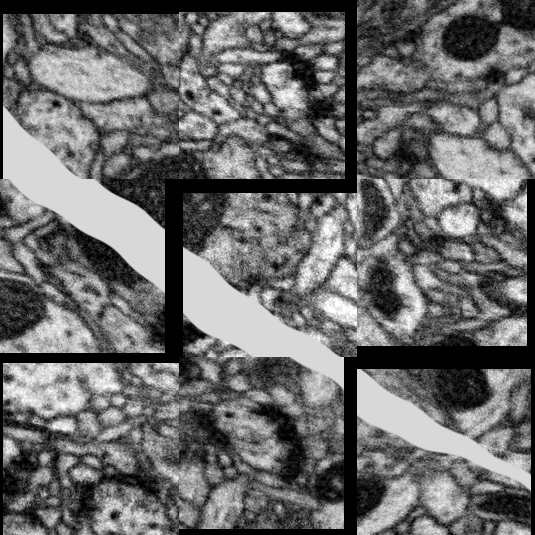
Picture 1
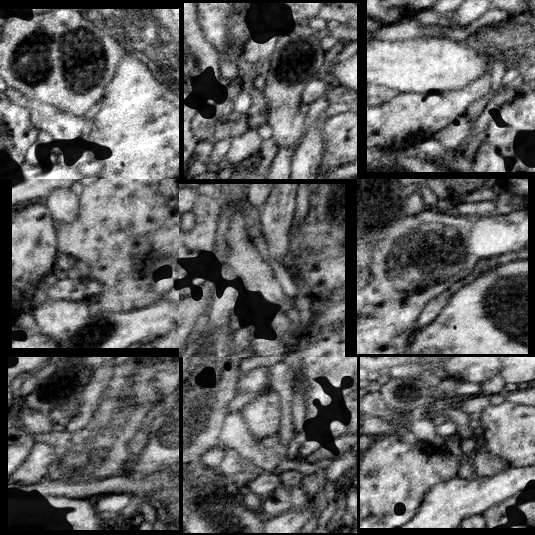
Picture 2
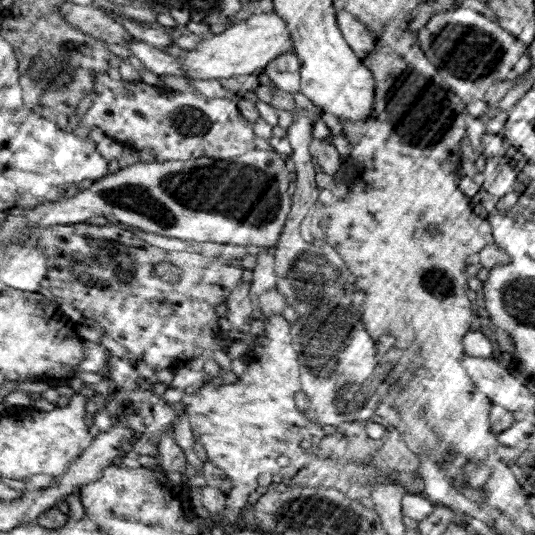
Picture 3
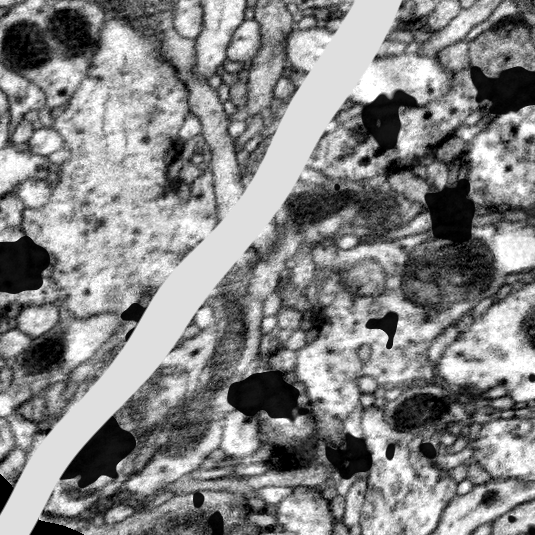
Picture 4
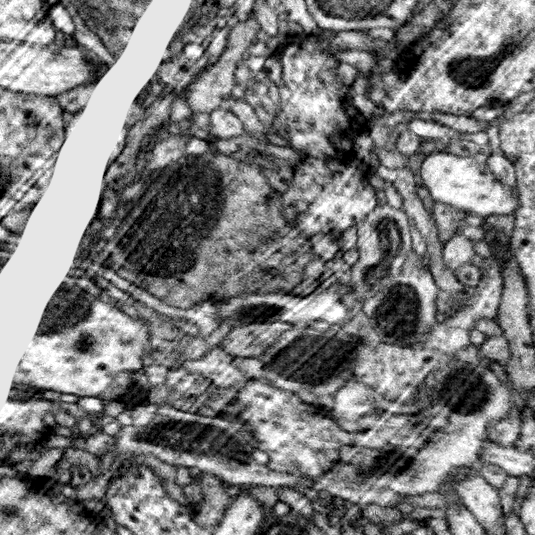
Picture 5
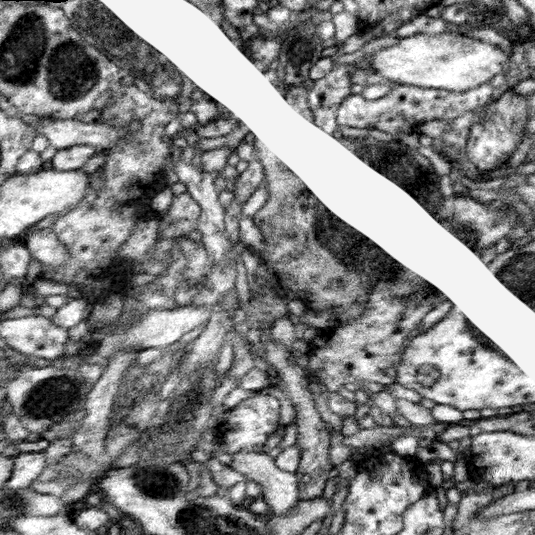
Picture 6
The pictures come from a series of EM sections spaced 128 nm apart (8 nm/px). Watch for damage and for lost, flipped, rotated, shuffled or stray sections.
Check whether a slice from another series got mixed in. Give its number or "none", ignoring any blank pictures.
none

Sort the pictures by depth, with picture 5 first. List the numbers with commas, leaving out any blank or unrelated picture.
5, 1, 6, 2, 4, 3

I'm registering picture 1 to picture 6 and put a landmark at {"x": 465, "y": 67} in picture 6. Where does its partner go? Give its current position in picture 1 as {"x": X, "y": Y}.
{"x": 90, "y": 77}

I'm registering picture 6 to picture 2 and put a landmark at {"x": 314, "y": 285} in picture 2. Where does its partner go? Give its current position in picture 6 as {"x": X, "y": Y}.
{"x": 313, "y": 296}

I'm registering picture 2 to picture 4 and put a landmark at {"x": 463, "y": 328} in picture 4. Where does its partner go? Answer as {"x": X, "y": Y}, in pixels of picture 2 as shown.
{"x": 439, "y": 314}

